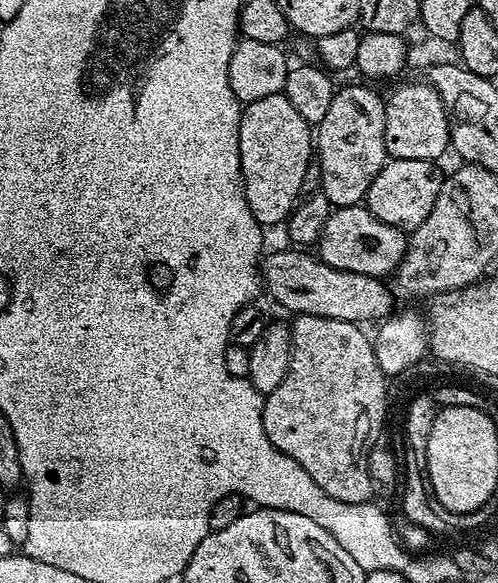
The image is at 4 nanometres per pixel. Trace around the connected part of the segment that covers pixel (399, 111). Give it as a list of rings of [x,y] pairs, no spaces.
[[[427,82],[403,84],[385,100],[385,145],[394,160],[415,158],[416,160],[440,161],[440,156],[450,151],[449,115],[445,113],[443,98]]]

